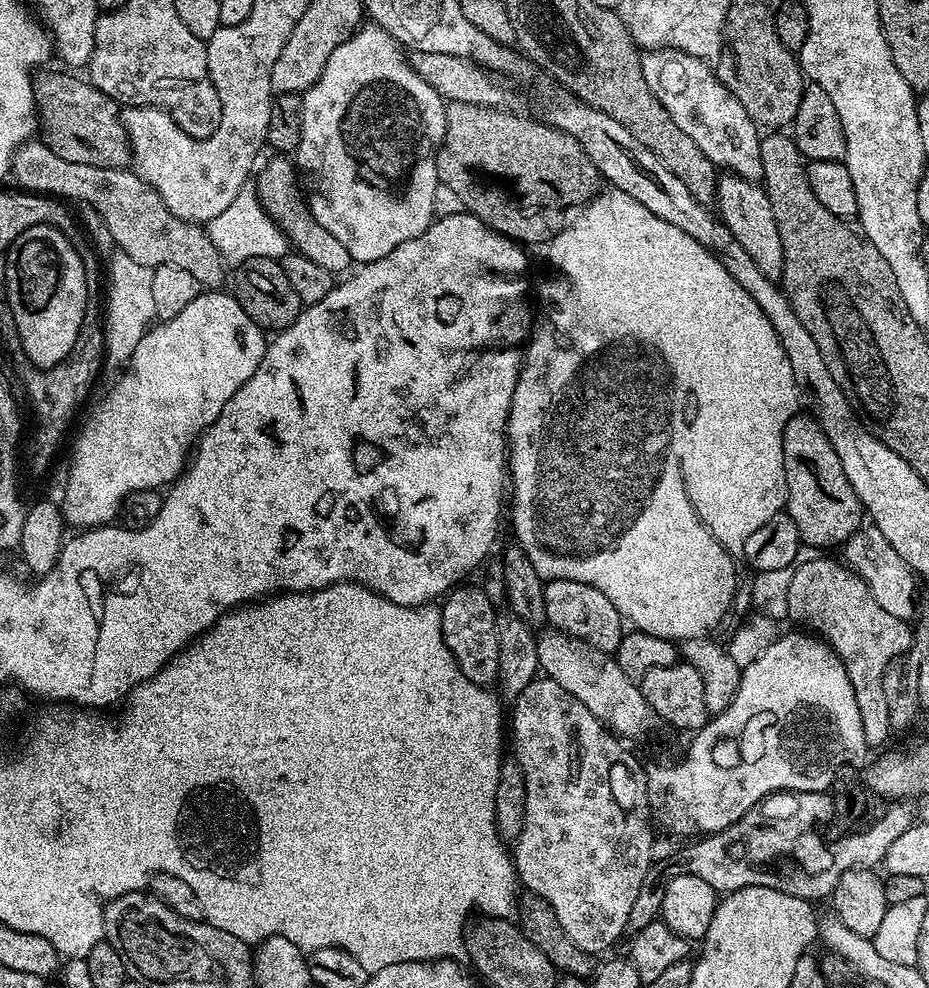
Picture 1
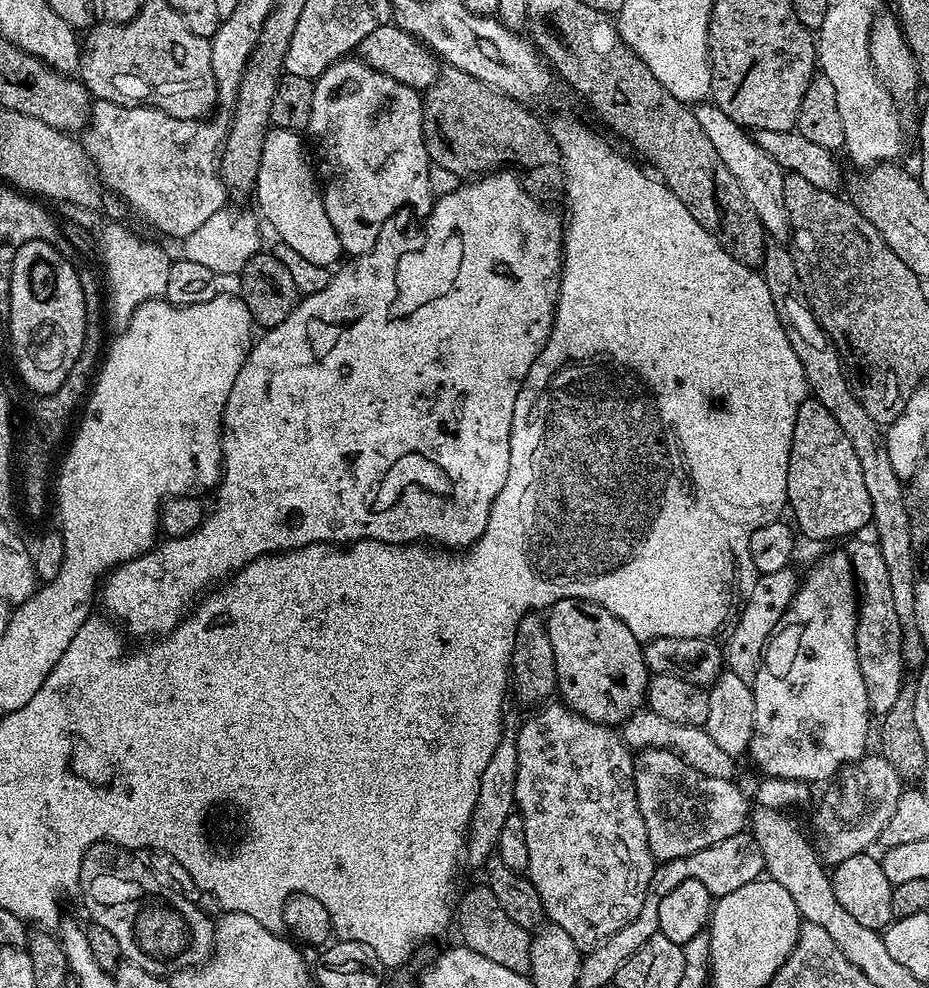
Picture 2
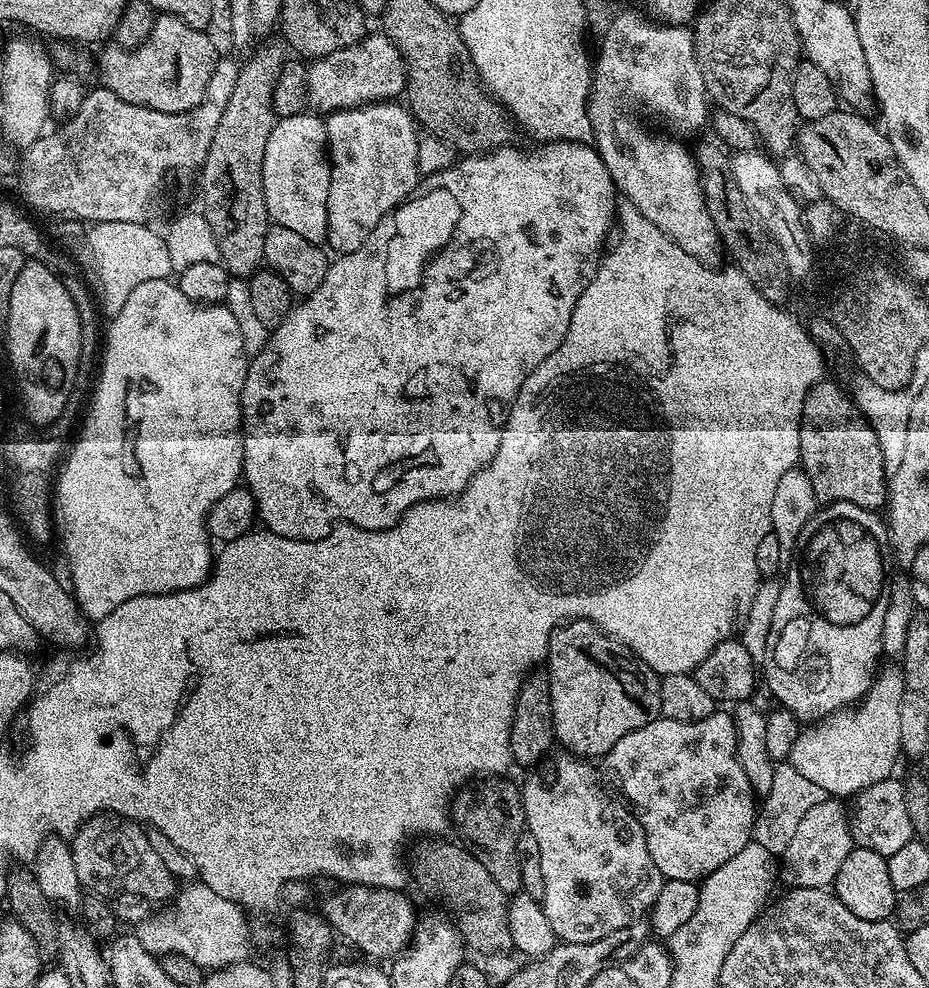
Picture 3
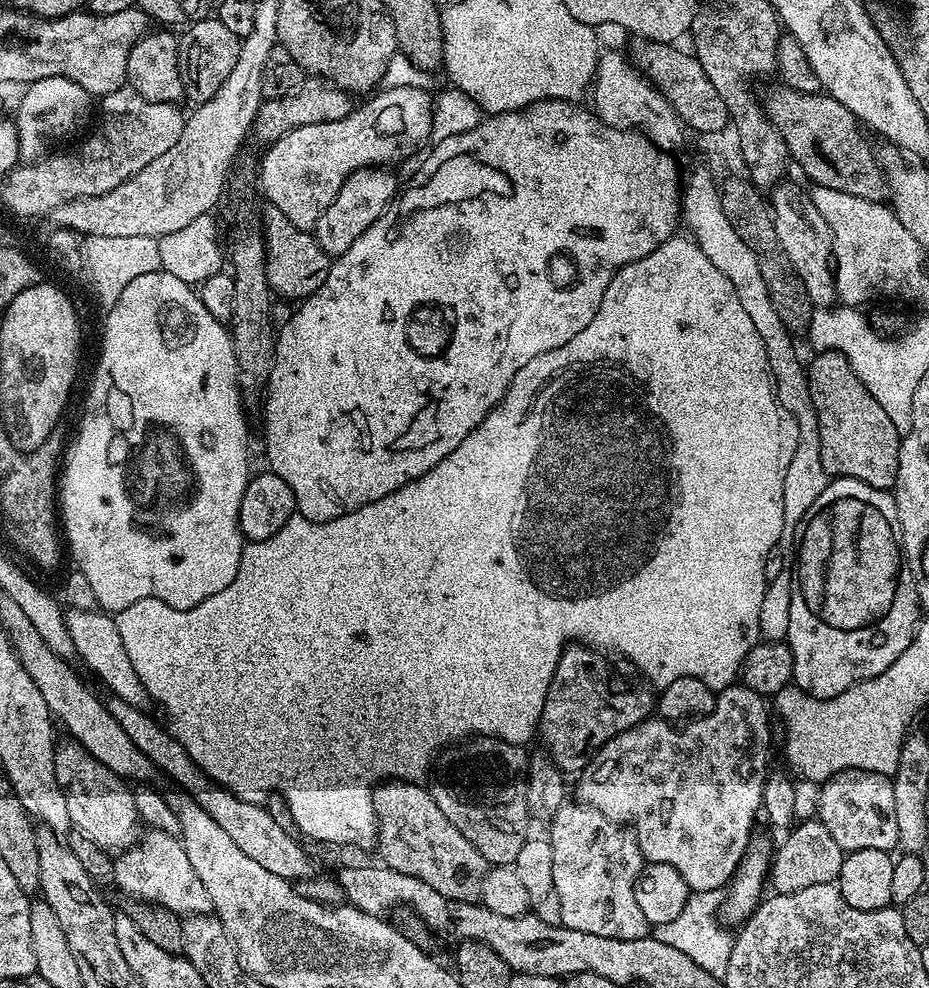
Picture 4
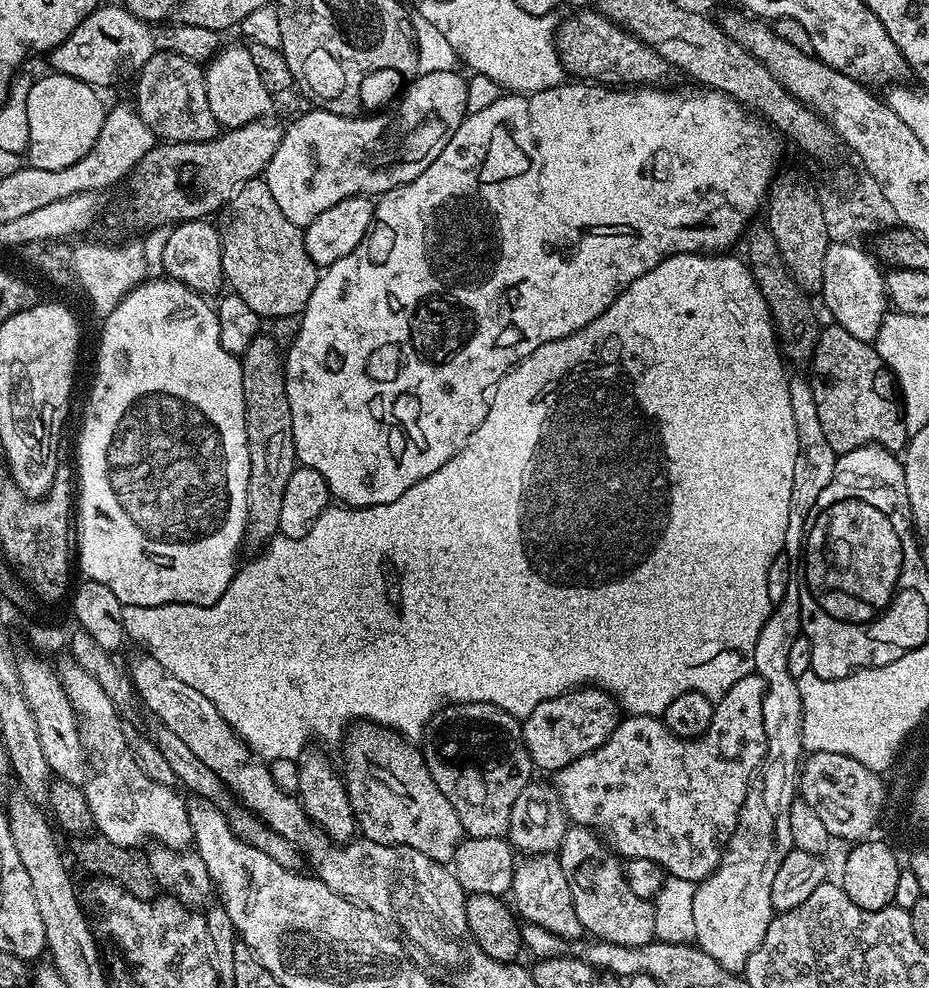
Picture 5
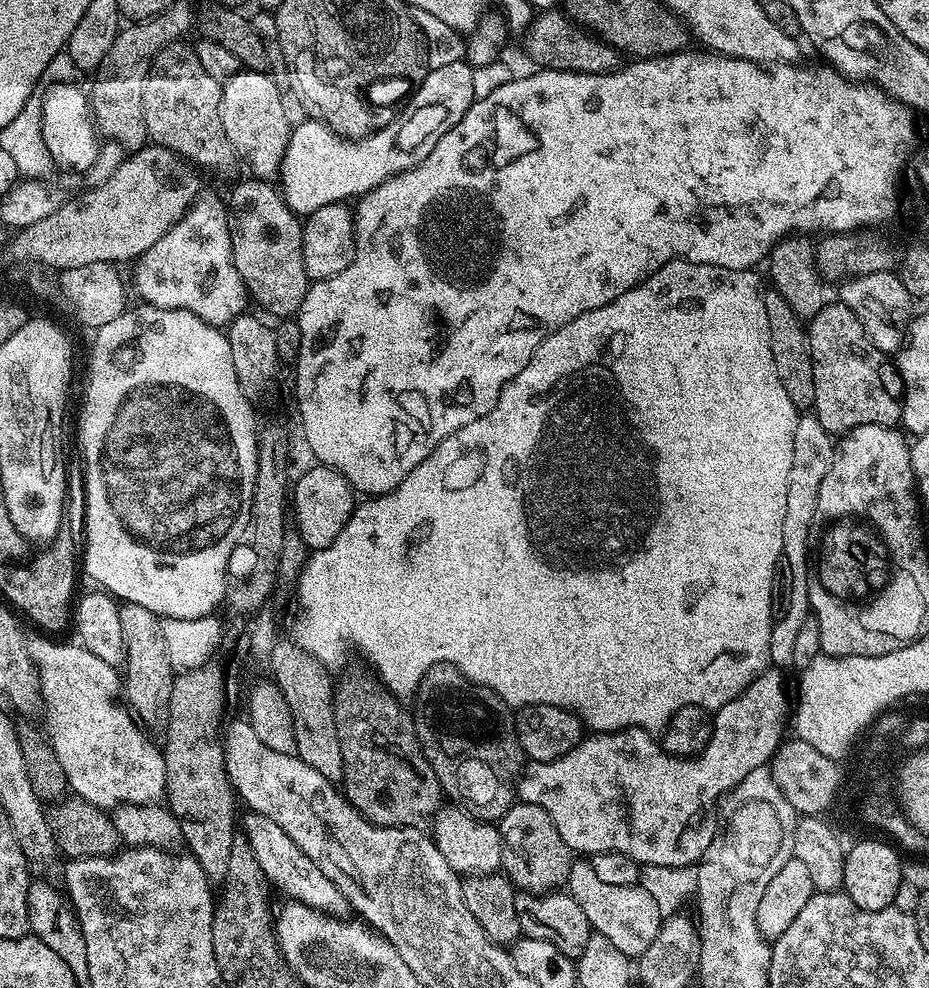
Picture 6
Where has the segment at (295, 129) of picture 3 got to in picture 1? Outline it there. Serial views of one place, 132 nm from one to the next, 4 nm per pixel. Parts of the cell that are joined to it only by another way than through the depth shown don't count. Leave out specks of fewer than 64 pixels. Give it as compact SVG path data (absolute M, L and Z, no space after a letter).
M276 154L272 157L274 157L273 160L264 168L262 166L259 169L260 174L258 172L256 176L256 179L258 178L257 196L263 202L264 207L272 213L276 223L284 229L291 247L295 251L310 258L310 262L323 266L325 270L330 270L334 274L344 271L347 273L348 264L353 263L353 258L346 250L346 246L342 246L342 242L338 242L338 238L334 238L334 234L330 234L330 230L322 230L322 226L318 226L316 219L310 214L302 195L301 185L298 183L298 172L293 161L284 154Z

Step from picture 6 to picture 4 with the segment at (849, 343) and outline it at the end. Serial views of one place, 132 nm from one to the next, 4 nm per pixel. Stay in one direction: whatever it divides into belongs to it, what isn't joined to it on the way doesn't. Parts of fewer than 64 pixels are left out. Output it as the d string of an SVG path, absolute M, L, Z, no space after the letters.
M816 352L811 364L807 365L810 398L814 402L814 410L818 418L818 438L820 439L820 453L822 466L830 478L845 476L858 478L875 488L892 490L896 487L898 478L898 454L902 433L890 422L886 415L884 404L874 402L873 392L862 386L861 376L854 374L853 361L847 360L841 352Z

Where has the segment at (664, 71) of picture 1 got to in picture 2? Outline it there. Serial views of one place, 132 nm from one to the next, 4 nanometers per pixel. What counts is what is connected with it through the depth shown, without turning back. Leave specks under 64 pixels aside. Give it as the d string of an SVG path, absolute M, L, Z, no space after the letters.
M701 102L695 105L694 111L698 118L698 126L706 130L706 138L710 138L710 143L714 145L714 150L718 150L718 155L722 157L722 162L726 162L726 170L738 178L738 186L742 186L742 194L746 194L746 202L758 214L762 222L765 233L773 241L784 242L789 239L790 229L788 227L788 211L786 210L786 198L784 197L784 169L756 145L755 139L750 135L749 129L743 128L730 114L722 114L718 105L711 102Z

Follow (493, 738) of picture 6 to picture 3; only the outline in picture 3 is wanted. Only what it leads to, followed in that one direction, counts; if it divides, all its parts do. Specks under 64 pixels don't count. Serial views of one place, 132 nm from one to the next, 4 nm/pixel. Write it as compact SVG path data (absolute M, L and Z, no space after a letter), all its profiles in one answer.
M484 778L475 786L461 788L450 805L450 820L454 828L456 824L460 831L459 839L468 851L476 855L486 870L490 870L490 878L494 878L498 890L515 894L522 888L520 838L526 832L524 797L517 785L515 788L510 781L504 779L508 778Z

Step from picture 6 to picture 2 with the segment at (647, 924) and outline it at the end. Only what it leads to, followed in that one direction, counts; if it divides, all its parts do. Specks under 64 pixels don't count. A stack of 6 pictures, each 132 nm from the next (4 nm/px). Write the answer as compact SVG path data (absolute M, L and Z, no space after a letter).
M548 702L533 712L536 713L529 720L525 719L521 723L516 734L516 745L518 746L516 808L518 815L524 820L524 829L526 830L526 850L528 851L526 875L538 894L540 905L544 907L545 917L562 930L566 930L566 934L570 934L570 938L574 938L574 942L579 944L581 949L588 950L599 944L600 941L610 939L615 932L622 930L622 926L626 926L631 920L638 918L638 910L642 910L650 887L654 857L648 845L646 822L642 818L642 810L638 810L638 798L634 786L634 774L636 773L634 756L628 745L609 725L596 724L584 716L579 716L577 712L567 708L563 702Z

